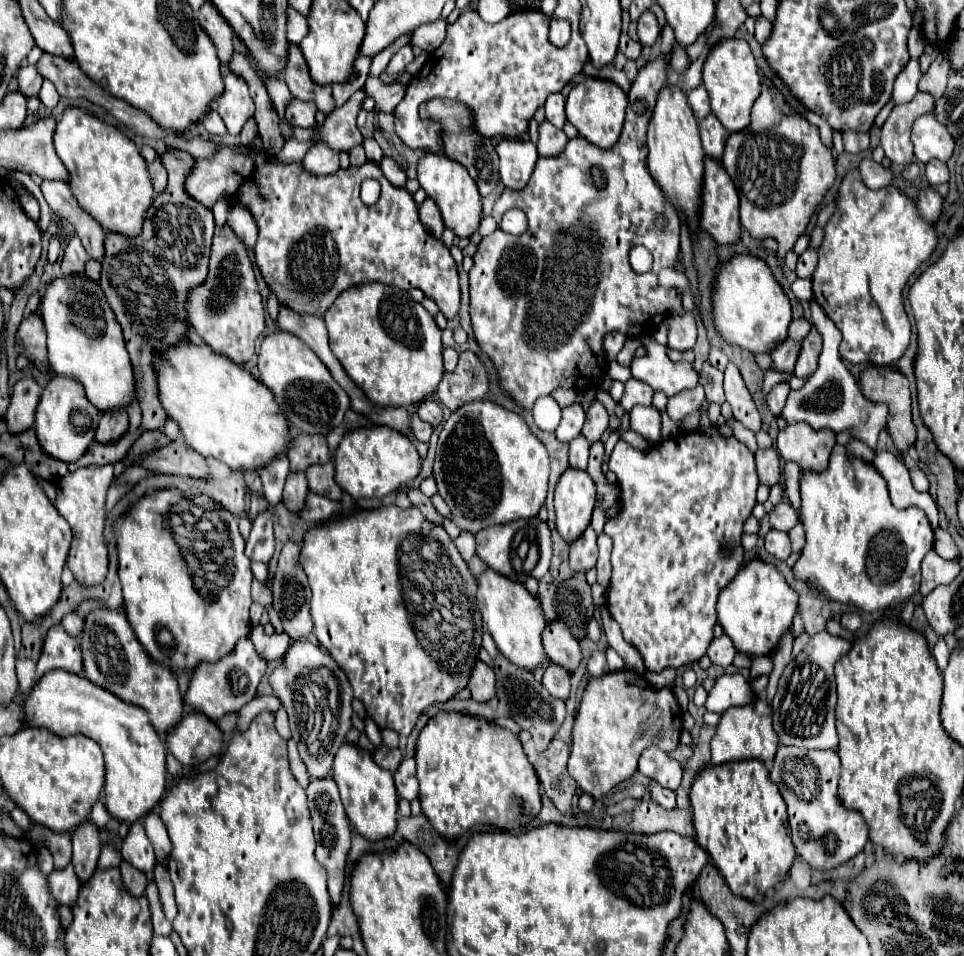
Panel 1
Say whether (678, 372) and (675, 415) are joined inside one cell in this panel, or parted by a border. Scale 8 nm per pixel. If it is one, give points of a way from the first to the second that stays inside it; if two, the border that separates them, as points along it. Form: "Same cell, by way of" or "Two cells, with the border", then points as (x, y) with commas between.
Two cells, with the border (669, 398), (672, 398), (673, 396), (680, 394), (683, 390), (693, 389), (695, 386), (698, 385)

